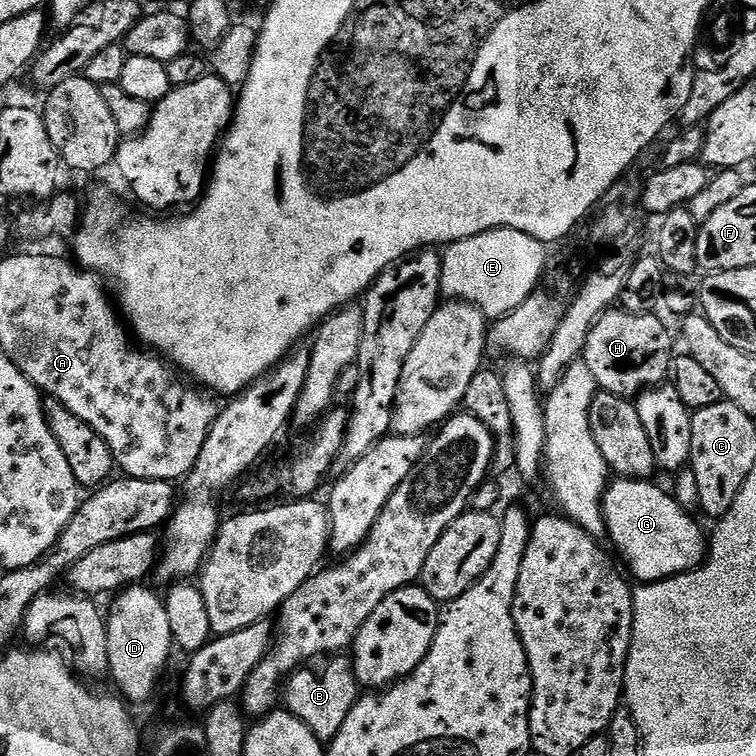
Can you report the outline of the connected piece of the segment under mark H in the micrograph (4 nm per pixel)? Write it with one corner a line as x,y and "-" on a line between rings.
613,306
598,318
594,330
590,330
590,338
586,338
582,359
590,366
599,391
635,398
669,379
674,359
672,332
658,317
656,314
630,314

